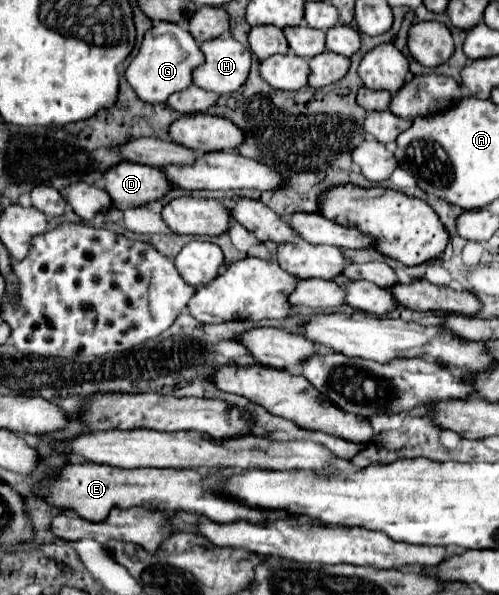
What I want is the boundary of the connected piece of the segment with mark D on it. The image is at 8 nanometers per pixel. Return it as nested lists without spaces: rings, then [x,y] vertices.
[[[122,162],[118,164],[118,168],[110,168],[104,182],[106,192],[110,194],[118,210],[138,208],[148,202],[160,200],[174,188],[162,168],[134,162]]]

